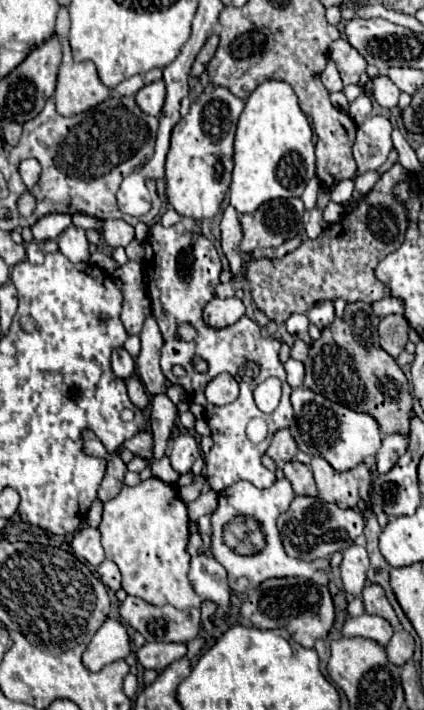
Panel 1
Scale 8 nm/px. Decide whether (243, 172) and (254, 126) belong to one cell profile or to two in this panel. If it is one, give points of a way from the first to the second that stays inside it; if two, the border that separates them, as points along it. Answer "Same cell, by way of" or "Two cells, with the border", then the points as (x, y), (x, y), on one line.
Same cell, by way of (247, 149)

